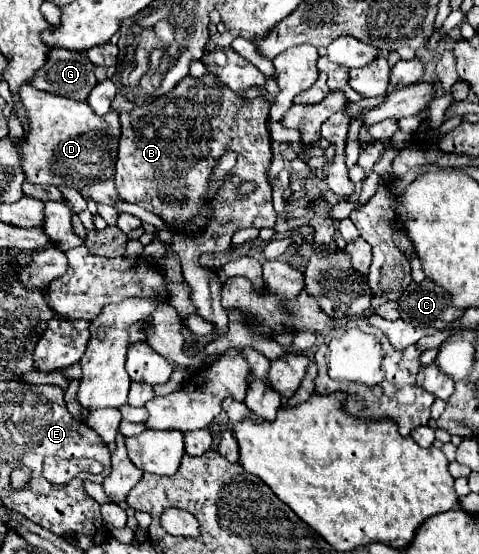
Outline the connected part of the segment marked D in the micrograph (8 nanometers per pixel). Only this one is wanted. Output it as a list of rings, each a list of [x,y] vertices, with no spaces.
[[[32,85],[20,87],[20,97],[32,121],[26,141],[18,143],[28,181],[34,185],[66,185],[82,191],[92,183],[112,179],[120,139],[118,111],[112,109],[106,115],[96,115],[86,101],[38,91]]]

